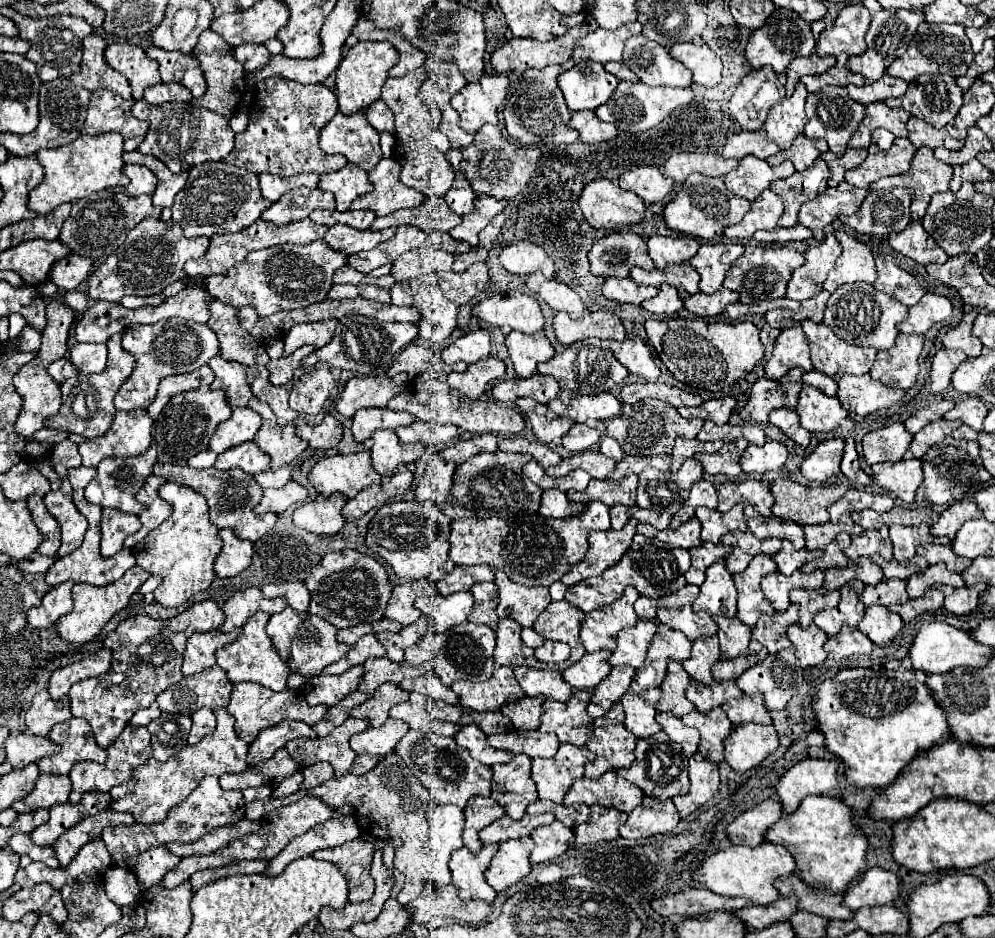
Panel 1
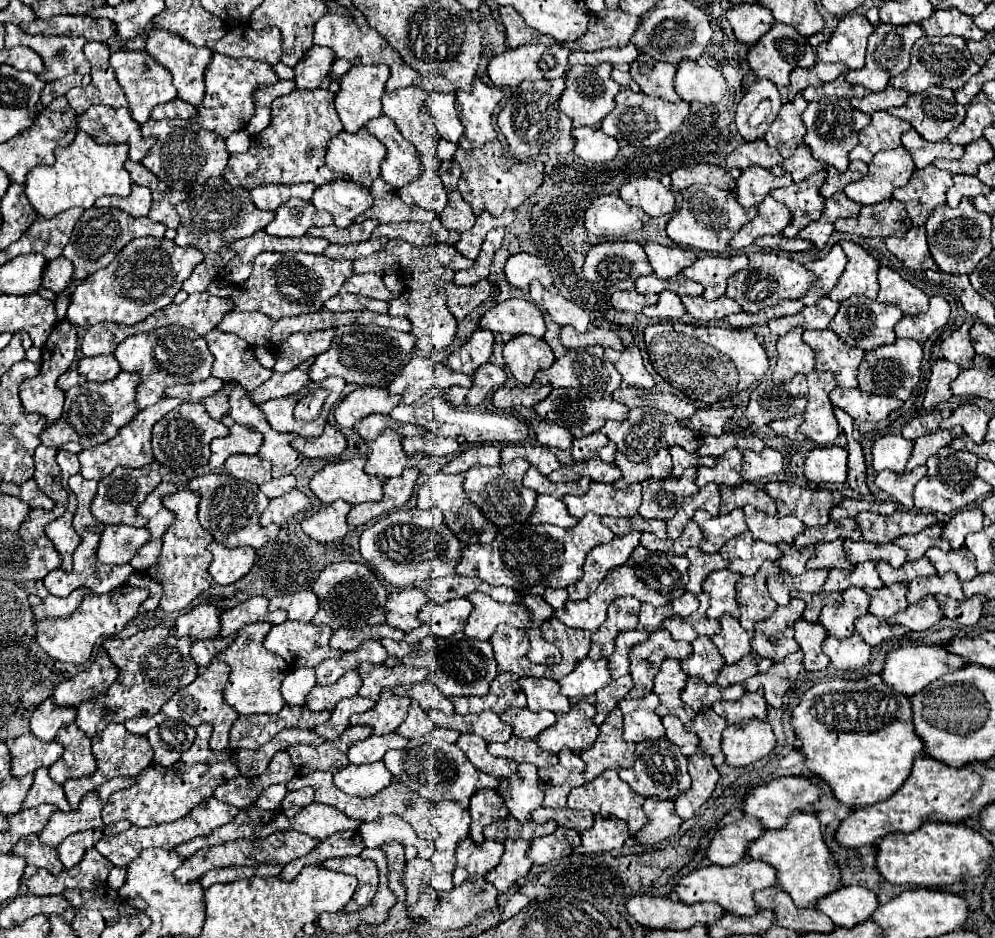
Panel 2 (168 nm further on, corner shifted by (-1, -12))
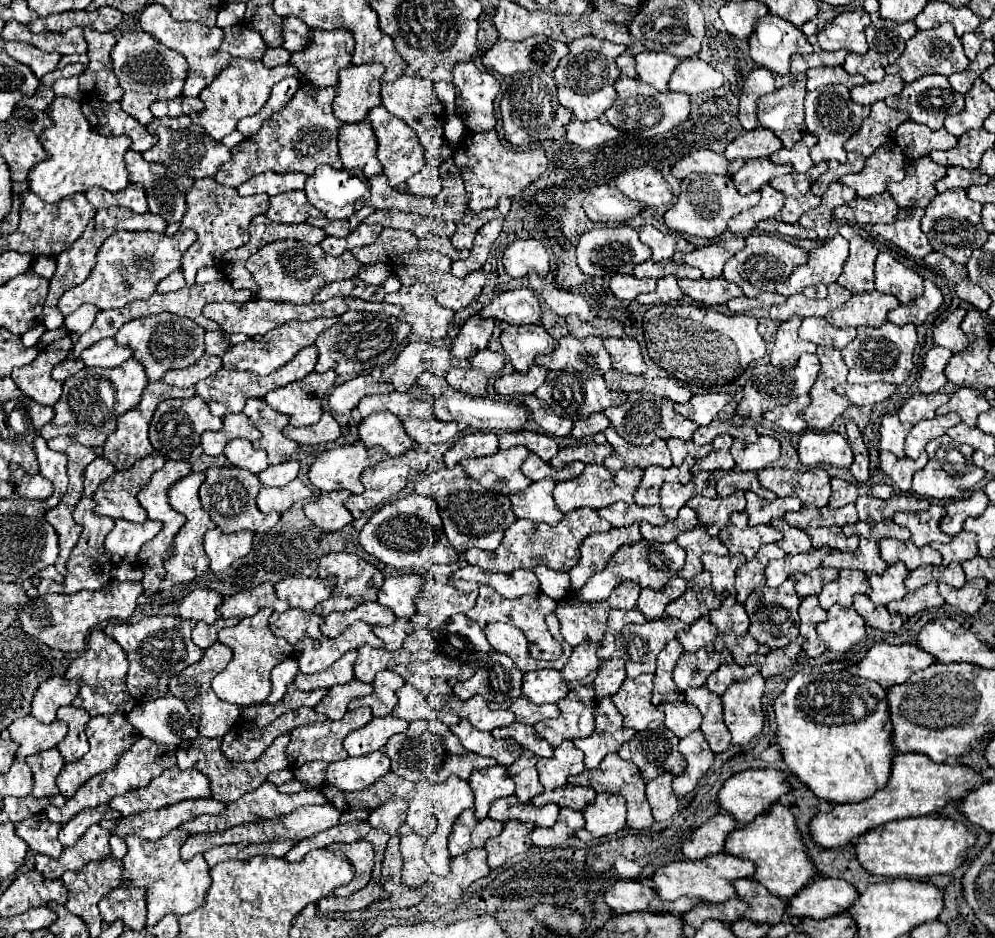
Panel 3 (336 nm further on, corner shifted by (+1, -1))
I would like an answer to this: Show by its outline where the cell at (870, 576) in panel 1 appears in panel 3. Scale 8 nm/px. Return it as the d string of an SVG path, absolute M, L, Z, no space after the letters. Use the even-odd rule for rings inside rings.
M861 539L859 547L851 553L851 565L849 565L849 569L859 569L863 573L881 575L887 569L887 565L879 557L879 545L877 545L877 541Z

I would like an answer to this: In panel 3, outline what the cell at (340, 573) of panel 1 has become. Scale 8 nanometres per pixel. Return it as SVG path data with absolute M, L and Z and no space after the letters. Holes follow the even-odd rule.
M327 553L327 555L323 555L317 571L319 571L321 579L325 579L325 577L337 579L333 595L329 599L325 599L325 603L319 603L315 607L315 615L321 615L321 617L327 617L333 611L349 611L349 609L355 609L361 603L375 601L377 591L383 585L383 573L379 569L375 569L371 563L367 563L361 557L351 555L351 553Z

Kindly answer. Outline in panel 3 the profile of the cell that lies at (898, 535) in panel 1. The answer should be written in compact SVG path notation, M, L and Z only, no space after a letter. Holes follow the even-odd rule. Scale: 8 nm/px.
M931 505L929 509L925 509L921 513L897 513L897 515L893 515L893 521L899 527L907 527L911 531L911 541L917 547L923 547L931 541L939 541L939 543L951 541L951 537L945 535L939 527L943 515L945 515L945 507Z

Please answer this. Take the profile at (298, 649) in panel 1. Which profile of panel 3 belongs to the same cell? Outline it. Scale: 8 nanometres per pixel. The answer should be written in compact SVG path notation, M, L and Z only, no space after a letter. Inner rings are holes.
M287 609L285 613L273 613L269 617L269 629L273 635L287 639L291 645L297 645L303 639L323 639L321 623L323 617L301 609Z

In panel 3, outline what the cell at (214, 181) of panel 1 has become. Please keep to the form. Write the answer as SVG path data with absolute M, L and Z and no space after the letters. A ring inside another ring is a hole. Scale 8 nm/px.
M213 177L197 179L195 185L187 191L187 213L181 219L181 229L193 229L197 233L197 241L185 251L181 271L185 275L185 283L195 283L195 273L205 265L219 265L225 251L235 249L249 241L247 227L253 217L265 213L269 209L269 197L267 195L251 195L241 197L235 187L223 187L221 183L215 183Z

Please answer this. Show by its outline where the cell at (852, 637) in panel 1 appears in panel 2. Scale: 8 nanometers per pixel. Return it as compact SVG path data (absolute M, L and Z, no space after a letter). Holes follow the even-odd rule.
M855 632L849 638L827 636L823 642L823 652L831 658L831 666L837 670L857 670L869 662L871 646Z

